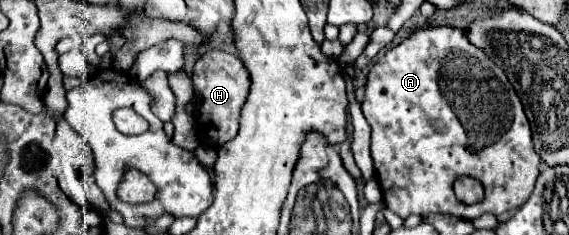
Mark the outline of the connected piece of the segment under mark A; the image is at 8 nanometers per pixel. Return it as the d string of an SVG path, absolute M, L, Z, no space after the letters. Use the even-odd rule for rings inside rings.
M425 27L419 29L415 33L411 33L405 41L401 41L397 47L393 47L391 51L385 53L383 59L379 59L369 75L367 75L367 85L365 85L365 99L361 103L363 115L371 125L371 157L375 161L375 171L377 171L377 181L381 185L383 191L383 201L385 205L401 215L401 217L409 217L409 215L431 215L431 213L445 213L445 215L453 215L459 219L475 219L483 213L493 213L493 215L501 215L505 211L517 209L521 207L527 197L533 191L535 185L535 177L539 177L539 155L533 151L533 143L531 143L531 129L529 129L529 121L525 117L521 99L517 97L513 85L509 83L507 75L487 57L483 55L483 49L471 45L467 33L463 29L457 27ZM461 175L473 175L475 179L479 179L485 187L485 199L477 205L465 205L461 203L455 193L453 193L453 181Z

